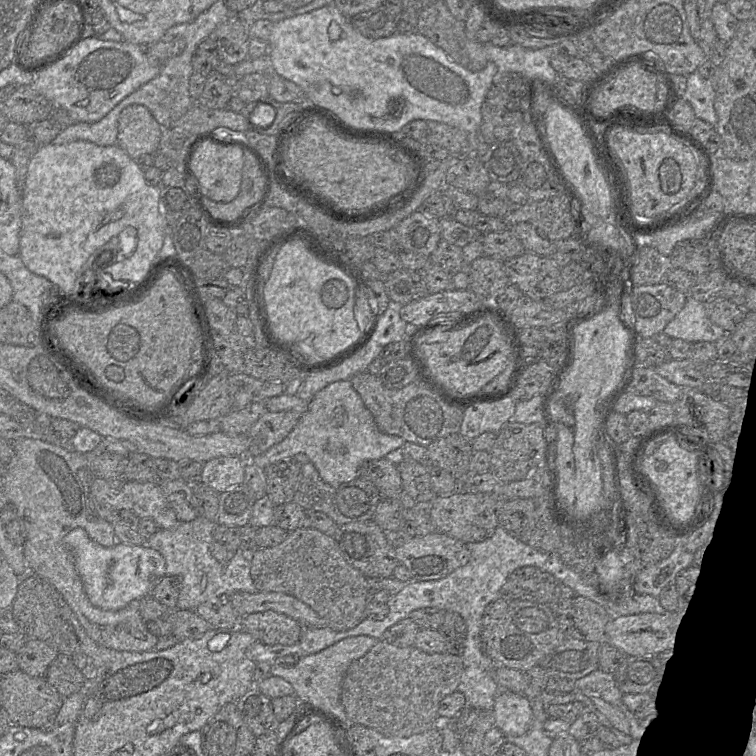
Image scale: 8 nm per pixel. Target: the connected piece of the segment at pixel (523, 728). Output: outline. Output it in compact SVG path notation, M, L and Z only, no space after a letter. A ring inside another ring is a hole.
M500 690L497 694L493 705L493 714L495 727L506 737L525 734L533 719L529 699L524 695L507 690Z

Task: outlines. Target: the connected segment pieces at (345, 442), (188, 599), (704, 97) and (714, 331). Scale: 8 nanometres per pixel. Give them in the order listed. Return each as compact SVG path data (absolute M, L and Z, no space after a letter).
M340 380L319 390L309 400L307 410L280 443L258 456L245 458L246 462L265 468L303 453L314 464L325 483L338 486L359 477L359 469L364 462L385 458L388 453L403 447L405 442L399 436L380 431L372 413L353 388L350 380Z
M197 517L193 521L178 523L171 529L159 529L151 535L146 545L158 551L165 559L165 576L175 577L180 581L180 591L176 609L194 610L202 603L212 599L228 598L234 592L256 593L257 588L250 574L250 562L253 559L257 546L252 549L239 549L228 563L220 563L211 554L211 545L214 542L213 532L216 527L216 521L210 521L204 517Z
M697 70L687 75L686 89L681 97L690 103L696 118L716 125L715 89L709 79L704 78Z
M687 296L683 308L662 331L672 339L679 338L689 343L715 342L727 334L720 326L711 321L706 304Z

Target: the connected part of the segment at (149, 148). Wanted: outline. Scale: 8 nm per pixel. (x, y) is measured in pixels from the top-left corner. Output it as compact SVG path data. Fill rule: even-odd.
M132 104L119 116L117 145L132 159L156 154L163 130L145 106Z

